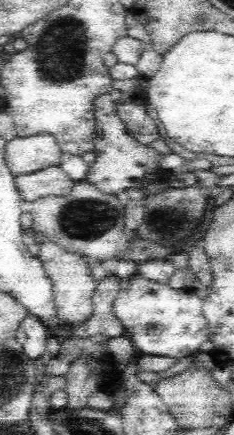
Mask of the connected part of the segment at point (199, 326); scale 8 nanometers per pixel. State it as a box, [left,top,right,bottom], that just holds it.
[114,275,210,359]

